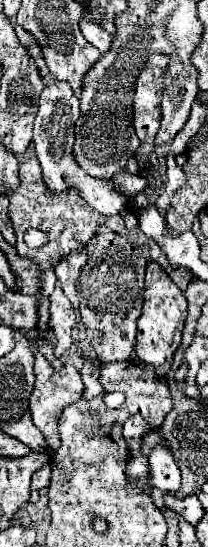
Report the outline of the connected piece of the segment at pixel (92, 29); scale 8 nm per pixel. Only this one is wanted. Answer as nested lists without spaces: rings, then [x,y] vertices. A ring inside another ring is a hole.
[[[81,18],[81,20],[79,20],[79,28],[81,28],[81,34],[85,36],[85,40],[87,40],[89,44],[93,44],[101,54],[111,48],[111,40],[113,40],[111,34],[105,32],[105,30],[101,30],[93,20]]]

